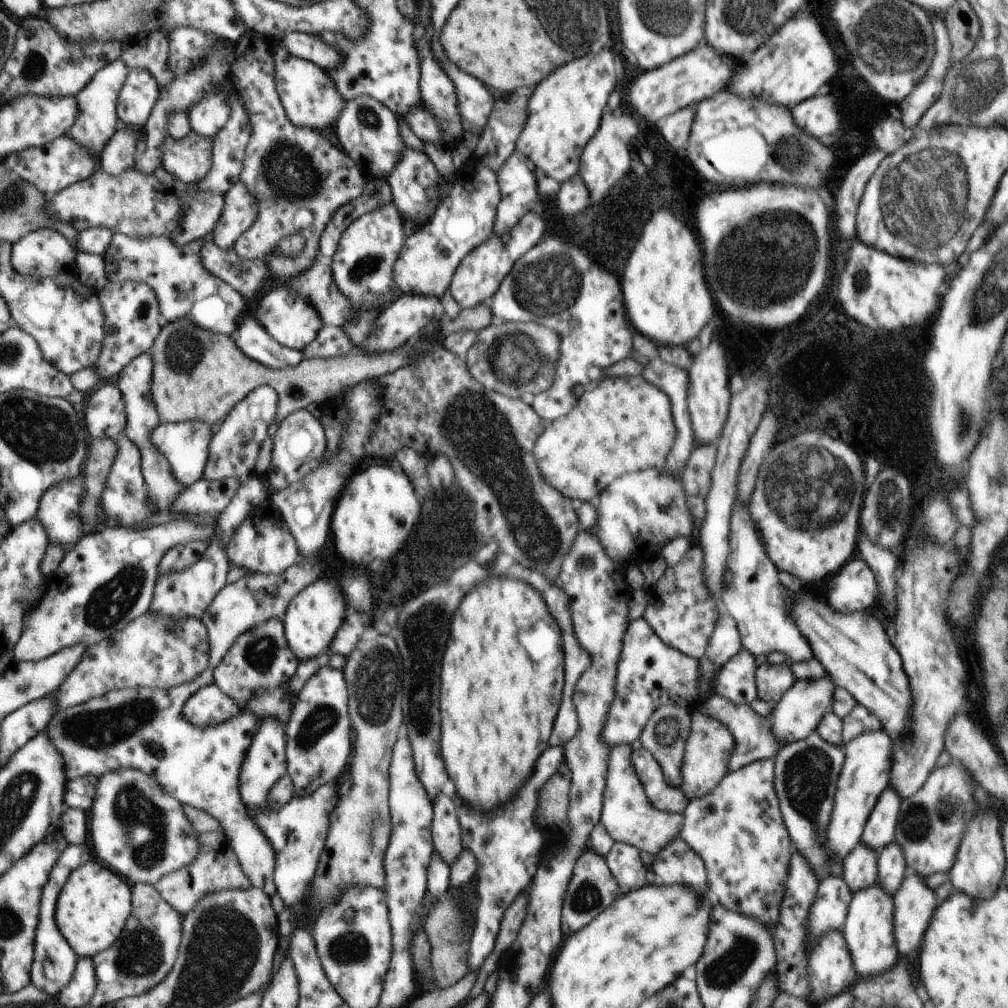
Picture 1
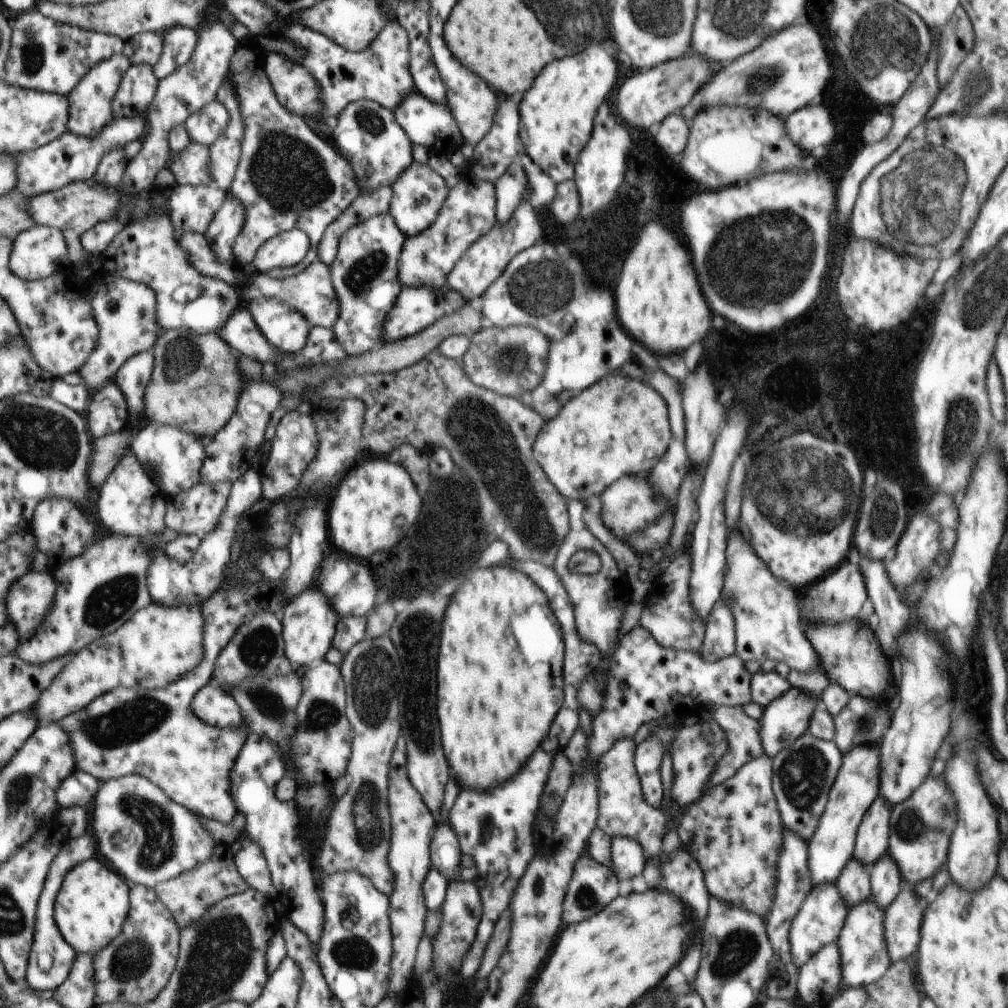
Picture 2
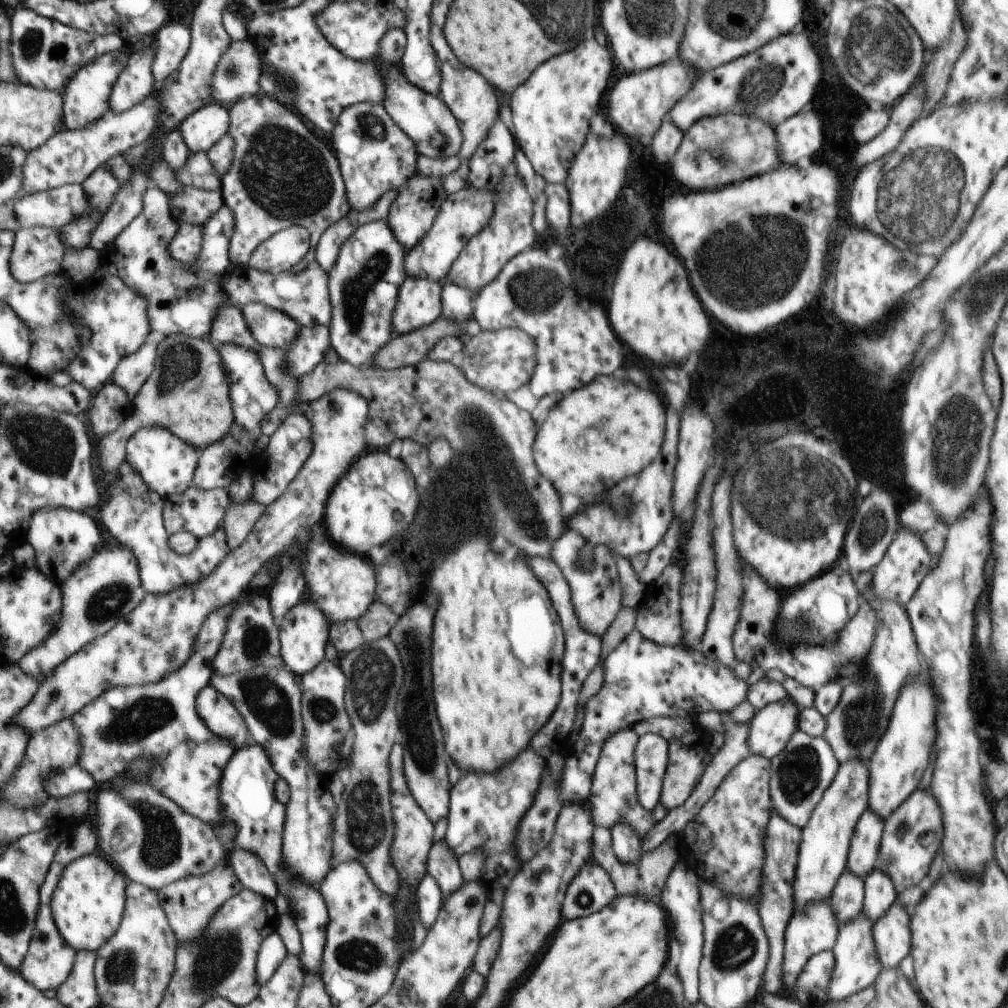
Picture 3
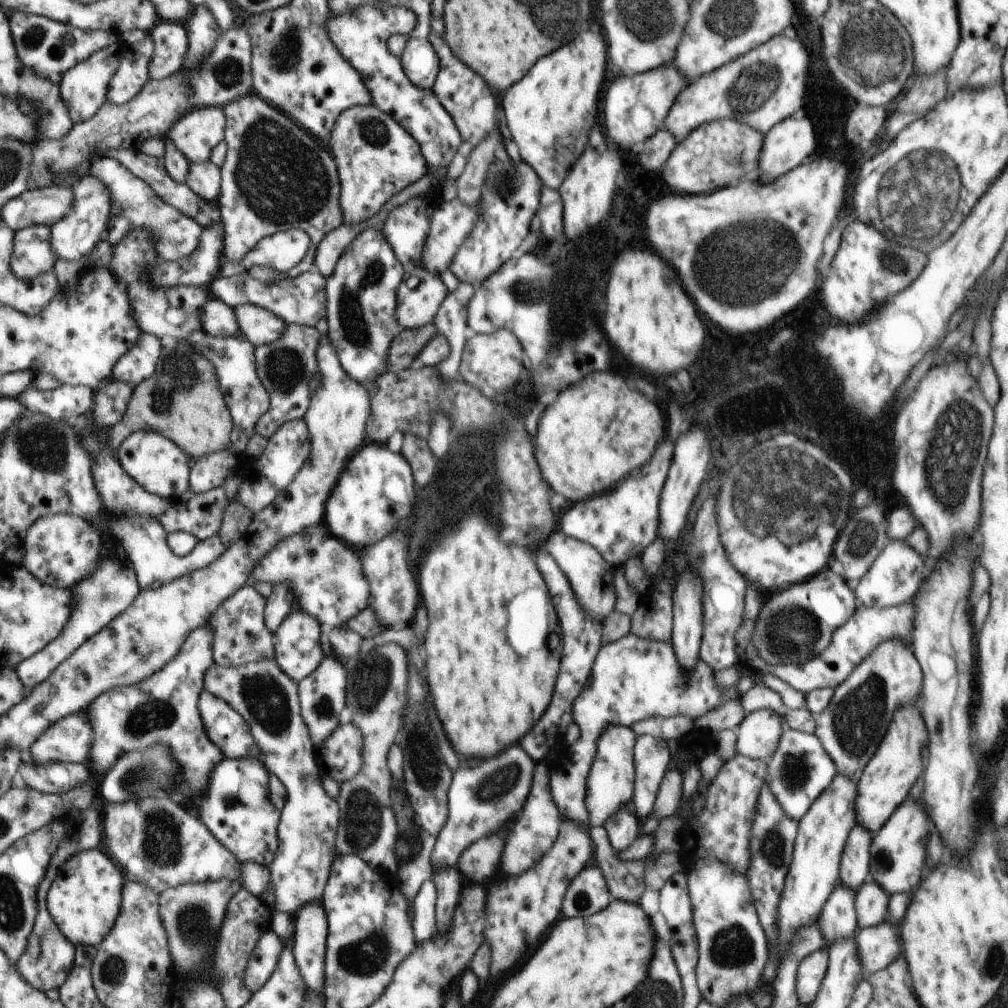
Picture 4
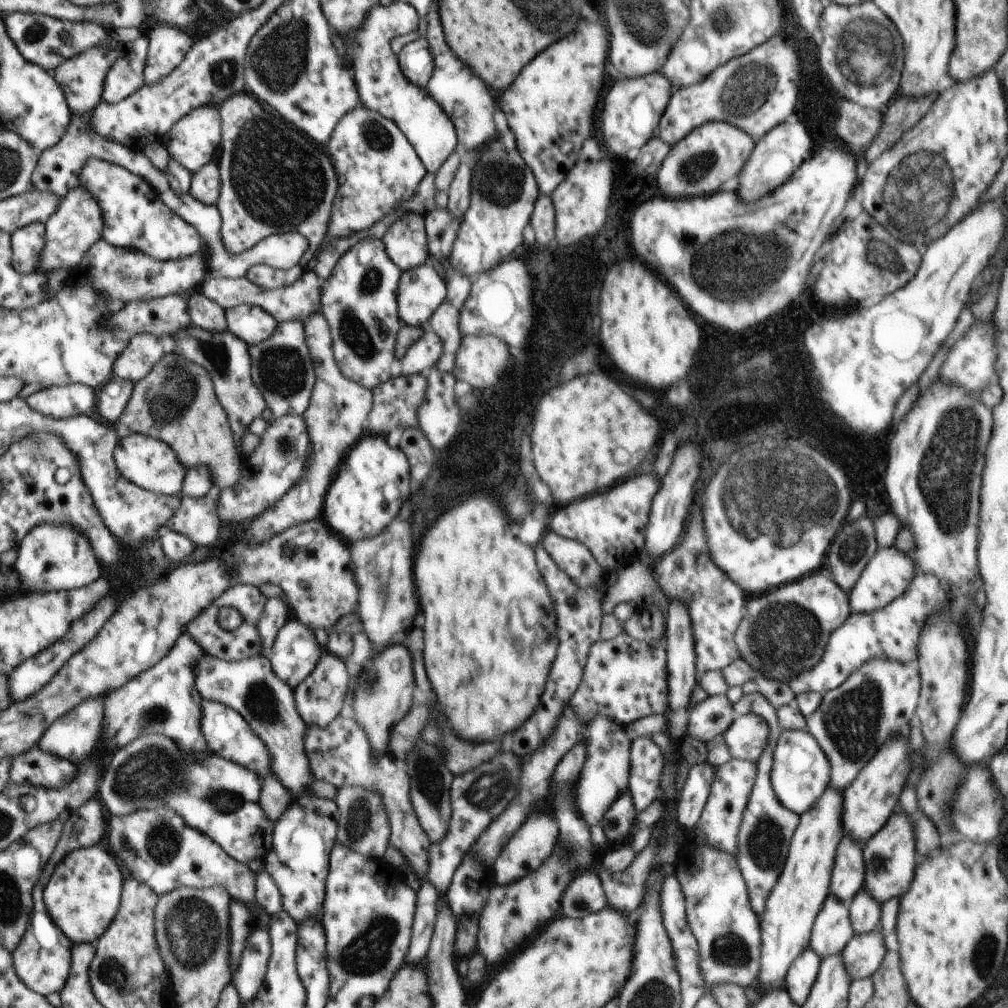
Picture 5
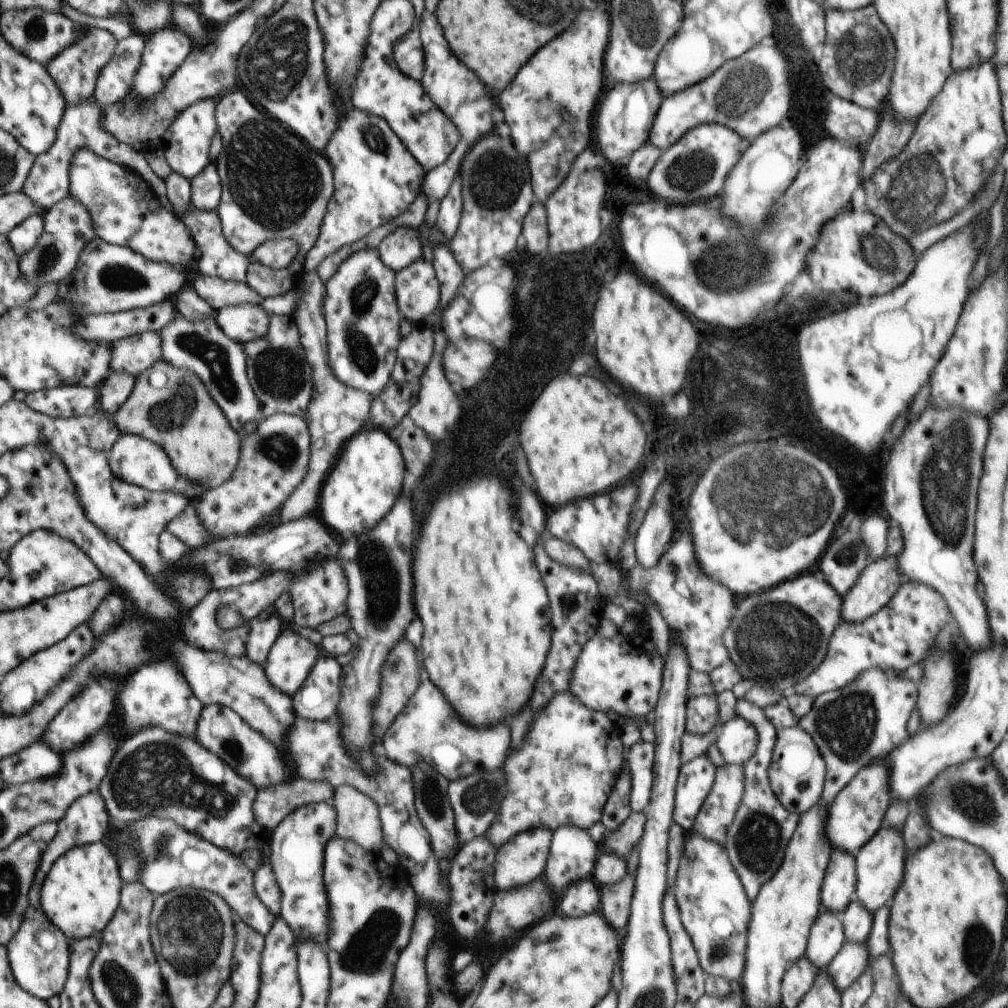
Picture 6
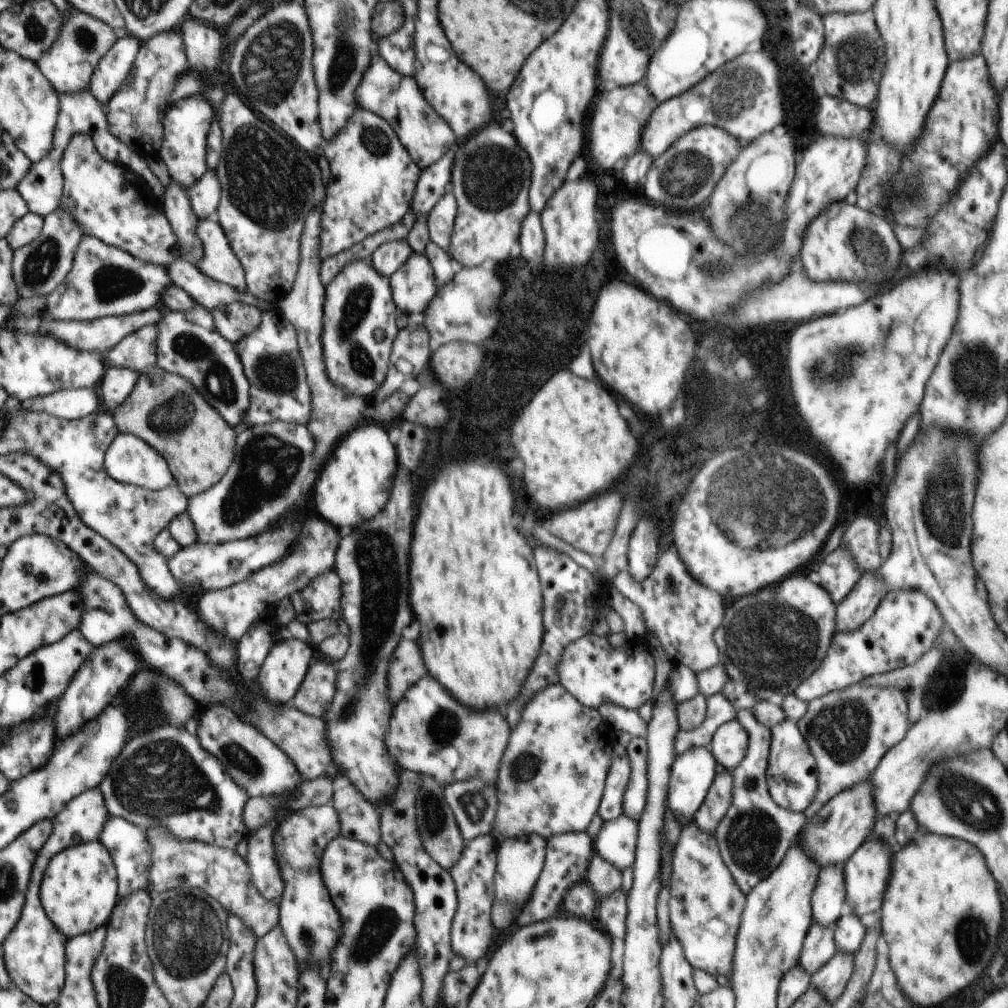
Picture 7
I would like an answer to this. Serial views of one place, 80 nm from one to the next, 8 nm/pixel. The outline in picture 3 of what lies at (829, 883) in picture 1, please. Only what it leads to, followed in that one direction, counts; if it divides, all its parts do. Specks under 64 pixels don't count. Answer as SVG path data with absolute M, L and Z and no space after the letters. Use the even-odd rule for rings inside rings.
M830 897L810 903L801 911L796 911L793 914L785 930L785 951L783 954L783 979L787 991L785 996L791 997L793 984L809 958L819 952L833 950L839 928L839 920L831 907Z

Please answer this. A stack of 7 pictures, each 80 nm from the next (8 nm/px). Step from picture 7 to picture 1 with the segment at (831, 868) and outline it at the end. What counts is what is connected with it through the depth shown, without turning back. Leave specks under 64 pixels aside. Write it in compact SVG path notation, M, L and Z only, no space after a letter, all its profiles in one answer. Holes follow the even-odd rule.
M887 786L884 789L866 821L862 843L880 852L890 841L895 840L901 802L902 798L894 787Z

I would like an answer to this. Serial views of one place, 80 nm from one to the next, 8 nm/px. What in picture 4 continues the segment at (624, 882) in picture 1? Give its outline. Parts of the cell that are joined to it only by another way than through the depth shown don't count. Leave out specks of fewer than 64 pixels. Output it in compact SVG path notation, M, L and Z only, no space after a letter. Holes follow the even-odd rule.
M628 808L618 810L616 814L612 814L602 827L608 834L610 846L616 851L621 852L630 846L634 840L640 835L638 828L638 820Z

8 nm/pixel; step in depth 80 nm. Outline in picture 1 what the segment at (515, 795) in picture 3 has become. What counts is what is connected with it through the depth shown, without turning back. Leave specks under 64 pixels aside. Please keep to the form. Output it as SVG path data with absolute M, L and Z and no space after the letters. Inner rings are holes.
M562 746L548 748L544 756L540 758L532 780L524 784L522 794L518 794L508 804L508 808L498 808L496 814L492 814L490 818L480 816L478 812L470 810L466 804L457 800L462 846L464 849L471 850L477 858L475 877L479 900L475 910L477 919L472 933L470 954L468 954L470 970L478 970L484 964L484 958L494 950L496 936L498 936L500 922L506 908L522 890L526 890L526 886L531 884L533 876L537 873L542 856L540 851L543 836L538 826L534 826L532 822L534 810L536 810L536 794L540 784L544 784L558 770L562 762L564 762L564 748Z

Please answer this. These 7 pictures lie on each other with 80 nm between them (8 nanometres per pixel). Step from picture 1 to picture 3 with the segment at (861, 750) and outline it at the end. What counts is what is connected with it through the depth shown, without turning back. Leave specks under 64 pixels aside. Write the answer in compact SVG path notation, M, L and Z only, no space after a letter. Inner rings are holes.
M851 758L840 764L832 784L801 831L801 843L794 883L795 912L810 903L828 899L841 874L847 870L847 858L855 826L869 808L868 762Z

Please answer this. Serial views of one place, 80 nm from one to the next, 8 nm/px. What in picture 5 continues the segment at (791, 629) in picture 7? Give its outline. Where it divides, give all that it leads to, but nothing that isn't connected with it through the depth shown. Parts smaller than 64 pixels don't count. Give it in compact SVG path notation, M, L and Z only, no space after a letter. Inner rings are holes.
M821 573L762 593L747 604L748 612L734 637L739 656L761 675L786 682L820 662L830 635L851 615L849 593Z

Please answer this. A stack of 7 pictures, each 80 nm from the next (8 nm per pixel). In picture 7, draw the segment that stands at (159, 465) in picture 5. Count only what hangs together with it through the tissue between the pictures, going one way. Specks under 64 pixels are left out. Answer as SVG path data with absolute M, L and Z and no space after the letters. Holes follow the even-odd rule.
M118 433L105 454L106 472L114 479L123 483L136 485L151 491L161 491L174 482L173 474L166 459L147 442L132 433Z

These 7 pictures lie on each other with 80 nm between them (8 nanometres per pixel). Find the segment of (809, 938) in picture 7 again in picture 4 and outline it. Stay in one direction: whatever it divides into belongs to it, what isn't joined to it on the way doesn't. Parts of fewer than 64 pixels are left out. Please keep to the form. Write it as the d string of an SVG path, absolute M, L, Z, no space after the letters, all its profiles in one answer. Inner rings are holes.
M838 882L824 903L818 922L827 942L827 949L839 941L839 938L851 937L858 930L856 895L857 890Z

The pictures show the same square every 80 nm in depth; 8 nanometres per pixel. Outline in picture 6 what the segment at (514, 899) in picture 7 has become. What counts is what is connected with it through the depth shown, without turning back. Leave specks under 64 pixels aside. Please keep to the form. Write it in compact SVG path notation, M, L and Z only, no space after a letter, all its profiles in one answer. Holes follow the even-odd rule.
M536 827L518 833L510 842L501 846L495 854L494 880L500 891L521 888L542 876L549 854L553 832L546 827Z

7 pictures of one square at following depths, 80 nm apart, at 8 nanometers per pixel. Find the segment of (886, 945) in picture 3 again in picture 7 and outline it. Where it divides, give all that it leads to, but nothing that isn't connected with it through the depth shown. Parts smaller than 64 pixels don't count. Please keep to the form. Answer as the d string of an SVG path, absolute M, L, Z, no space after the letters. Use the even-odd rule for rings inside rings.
M838 951L820 970L812 974L810 987L822 991L832 1005L844 992L854 972L854 965L854 953Z

